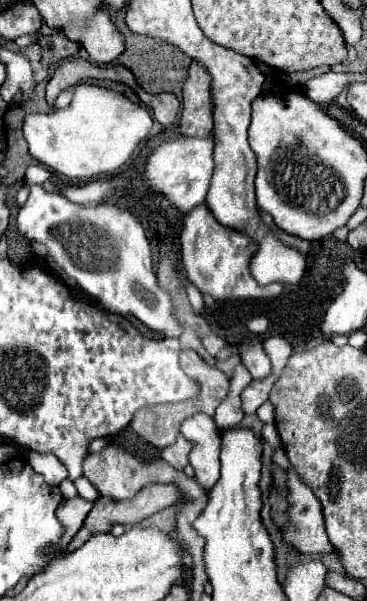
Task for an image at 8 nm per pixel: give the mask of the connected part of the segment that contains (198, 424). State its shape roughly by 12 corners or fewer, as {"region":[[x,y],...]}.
{"region":[[198,412],[180,432],[192,440],[190,462],[216,456],[220,478],[220,430],[212,416]]}

